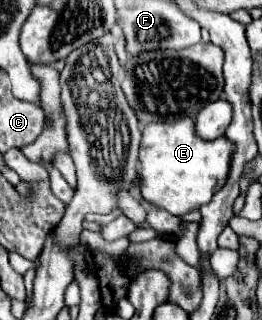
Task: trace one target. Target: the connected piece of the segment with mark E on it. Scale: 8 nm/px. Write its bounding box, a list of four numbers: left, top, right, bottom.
[139,117,233,215]

